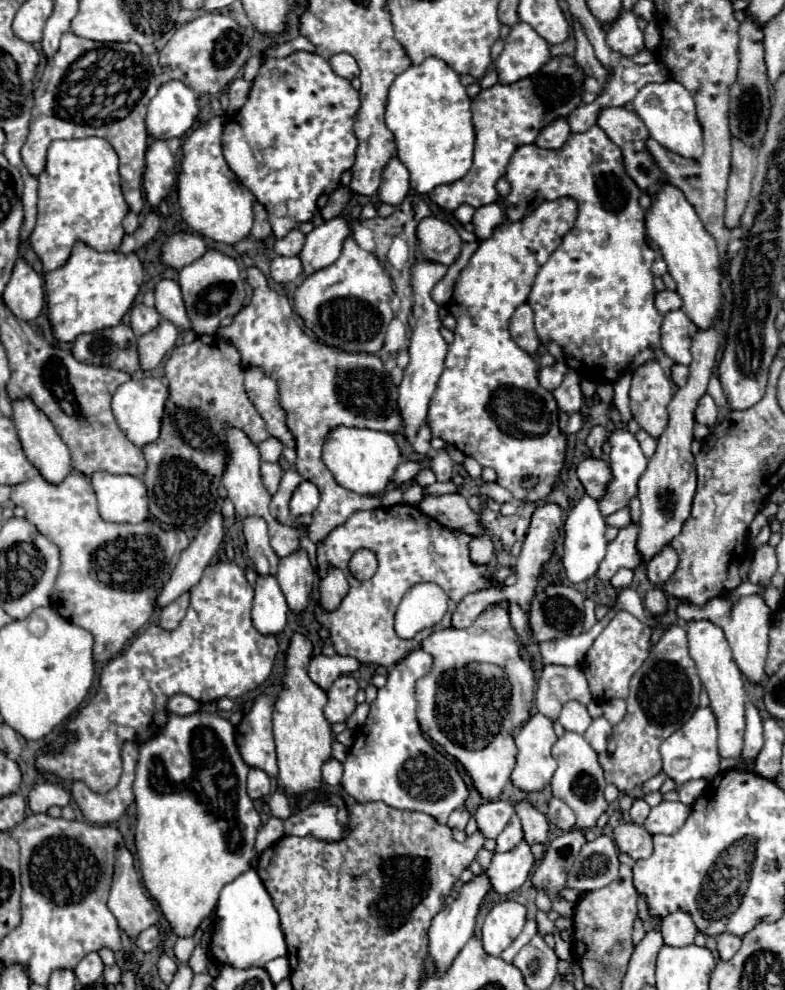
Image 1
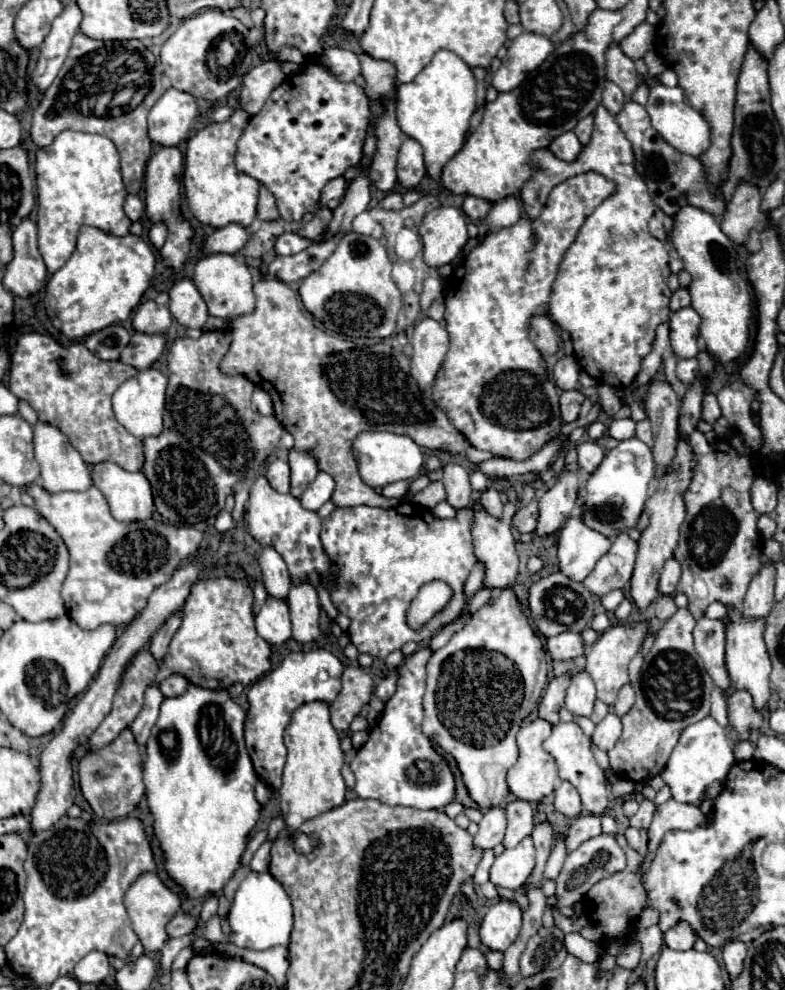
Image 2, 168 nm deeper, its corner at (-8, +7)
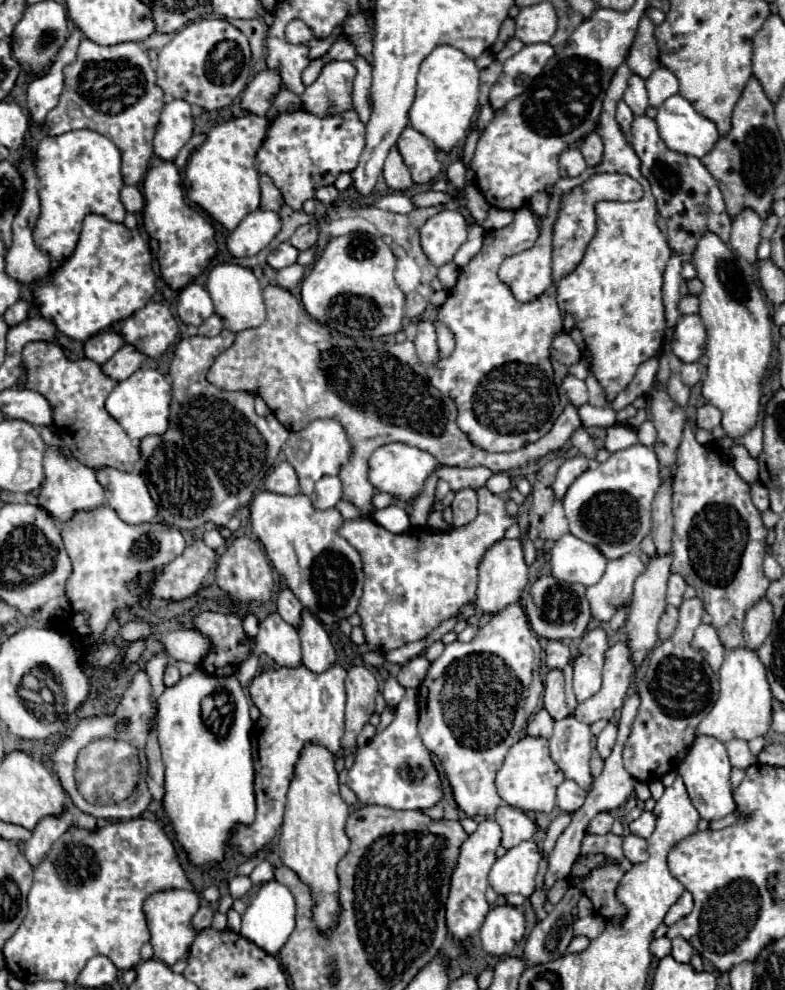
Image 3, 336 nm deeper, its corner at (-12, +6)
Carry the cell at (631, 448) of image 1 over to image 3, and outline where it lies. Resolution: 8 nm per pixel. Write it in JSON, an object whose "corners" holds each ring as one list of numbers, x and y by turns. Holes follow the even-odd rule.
{"corners":[[644,444,614,452,606,462,586,470,574,480,564,496,564,510,570,532,584,542,592,542,606,558,634,552,642,538,650,532,652,498,660,486,660,464,656,452]]}

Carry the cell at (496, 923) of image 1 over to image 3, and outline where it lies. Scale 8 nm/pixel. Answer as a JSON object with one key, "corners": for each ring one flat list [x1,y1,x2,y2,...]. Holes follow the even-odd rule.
{"corners":[[504,904,494,906,480,928,482,948,494,956,508,956,524,938,526,920,520,908]]}

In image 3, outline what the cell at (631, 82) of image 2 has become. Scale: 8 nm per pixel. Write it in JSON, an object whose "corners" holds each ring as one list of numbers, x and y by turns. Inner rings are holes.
{"corners":[[630,74,630,78,628,78,624,102,632,108,634,114,644,114,644,110,648,106,648,92,644,88,644,80,638,74]]}

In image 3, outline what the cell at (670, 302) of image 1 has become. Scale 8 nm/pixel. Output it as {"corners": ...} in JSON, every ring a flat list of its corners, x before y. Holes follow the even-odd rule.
{"corners":[[688,294,688,296,684,296,684,298,680,300,680,304,678,304,678,310,680,310,682,314,696,314,696,312,698,312,698,306,700,306,700,302,698,302,698,296,692,296,692,294]]}

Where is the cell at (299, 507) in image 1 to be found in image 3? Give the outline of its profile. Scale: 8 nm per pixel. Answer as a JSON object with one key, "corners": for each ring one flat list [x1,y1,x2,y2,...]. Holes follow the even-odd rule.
{"corners":[[322,476,316,482,316,488,314,488,312,496,310,496,312,506,316,510,334,508,340,498,342,498,342,484,340,484,338,476]]}

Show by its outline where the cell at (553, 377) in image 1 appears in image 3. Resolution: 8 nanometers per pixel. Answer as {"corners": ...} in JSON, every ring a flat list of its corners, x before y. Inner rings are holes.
{"corners":[[568,374,560,388,562,388,562,394,568,398,568,402,572,402,574,406,582,406,588,402,588,390,584,380,578,380,572,374]]}

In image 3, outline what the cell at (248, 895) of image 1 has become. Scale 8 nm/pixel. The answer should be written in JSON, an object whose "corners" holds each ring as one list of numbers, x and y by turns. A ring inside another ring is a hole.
{"corners":[[270,880,270,882,260,884,256,894,248,902,246,912,242,914,240,934,246,940,254,942,264,952,276,956,280,952,280,948,286,944,292,930,294,930,294,916,296,916,296,908,294,908,294,898,292,898,290,890,286,886,282,886,282,884,278,884,276,880]]}

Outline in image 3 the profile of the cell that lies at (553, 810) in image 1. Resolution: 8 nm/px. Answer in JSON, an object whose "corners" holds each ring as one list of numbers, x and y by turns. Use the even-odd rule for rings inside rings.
{"corners":[[564,780,558,788,558,796,556,796,556,804,562,812,576,812,582,804,584,804,586,792,572,780]]}

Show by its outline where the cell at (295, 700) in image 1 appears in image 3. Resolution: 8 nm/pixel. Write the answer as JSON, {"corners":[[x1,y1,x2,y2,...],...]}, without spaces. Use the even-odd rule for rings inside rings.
{"corners":[[306,742,300,752,300,758,294,768,294,780,288,788,286,812,278,840,280,860,292,868,302,882,312,888,314,894,314,920,320,930,330,930,336,924,338,912,338,878,336,864,348,852,348,836,344,834,344,824,350,814,350,806,342,800,338,792,338,772,336,772,336,756,316,744]]}

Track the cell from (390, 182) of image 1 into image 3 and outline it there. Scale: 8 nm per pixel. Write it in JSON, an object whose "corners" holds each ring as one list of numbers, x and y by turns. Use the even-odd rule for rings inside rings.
{"corners":[[406,126,396,146,416,184,426,184,426,182,436,180,442,166,436,158,436,148,426,136,422,136,412,126]]}

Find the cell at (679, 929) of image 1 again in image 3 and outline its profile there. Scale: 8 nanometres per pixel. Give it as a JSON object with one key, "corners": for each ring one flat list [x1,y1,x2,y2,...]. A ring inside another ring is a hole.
{"corners":[[678,936,678,938,672,940,672,956,674,956,676,960,680,960,680,962,690,962,692,954,694,954,694,948,692,948,692,944,690,944,686,938]]}

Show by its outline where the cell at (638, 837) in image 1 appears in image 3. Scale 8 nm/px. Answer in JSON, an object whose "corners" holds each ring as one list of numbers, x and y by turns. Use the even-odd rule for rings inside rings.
{"corners":[[628,834,628,836,624,836,624,854,634,864,644,862,644,860,648,860,648,842,640,836]]}

